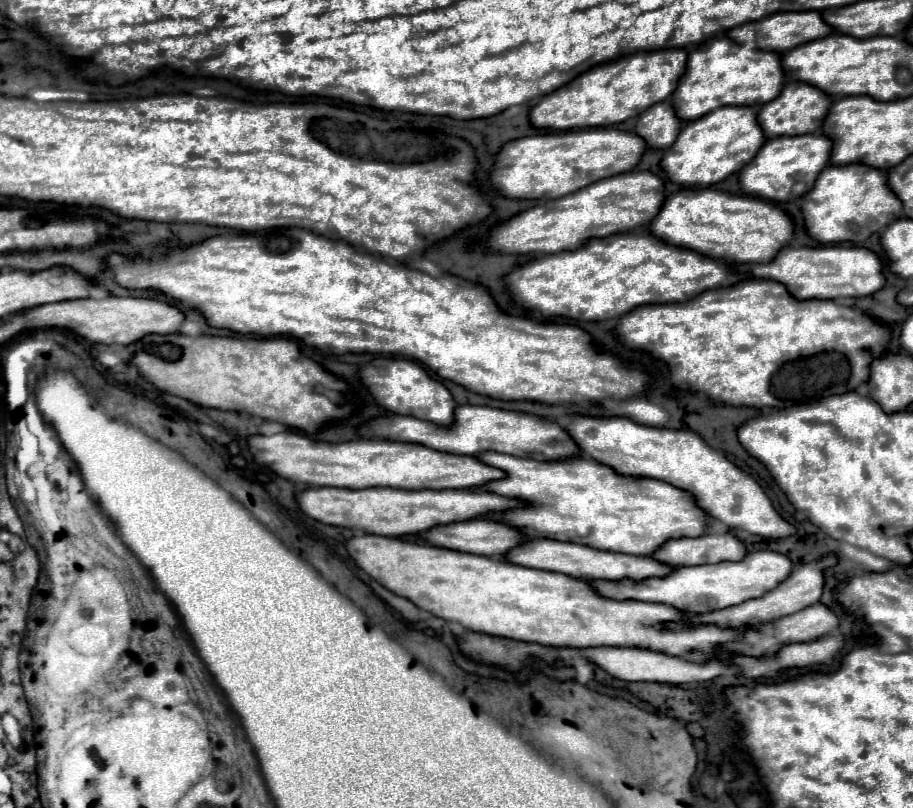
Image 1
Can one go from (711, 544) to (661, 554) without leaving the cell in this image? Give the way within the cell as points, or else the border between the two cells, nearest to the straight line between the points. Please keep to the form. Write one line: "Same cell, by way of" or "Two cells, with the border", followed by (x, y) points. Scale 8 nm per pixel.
Same cell, by way of (686, 546)

